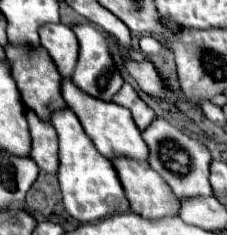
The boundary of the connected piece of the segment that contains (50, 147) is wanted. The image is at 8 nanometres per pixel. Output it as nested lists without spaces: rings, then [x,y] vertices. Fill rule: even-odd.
[[[27,109],[27,121],[31,129],[31,157],[35,163],[47,171],[57,171],[57,133],[49,121],[41,121],[31,109]]]

